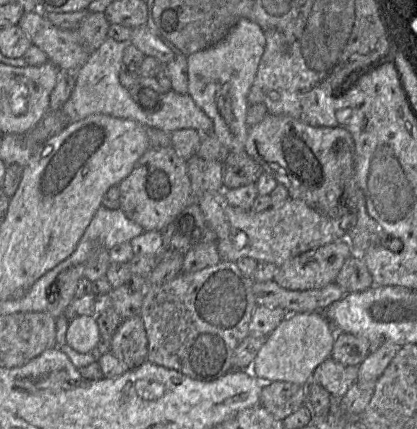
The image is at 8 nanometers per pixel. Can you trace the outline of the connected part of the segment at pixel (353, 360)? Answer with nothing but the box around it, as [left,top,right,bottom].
[330,333,370,366]

